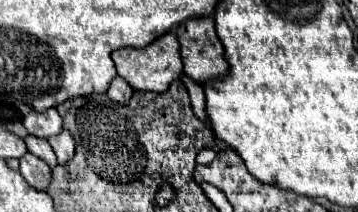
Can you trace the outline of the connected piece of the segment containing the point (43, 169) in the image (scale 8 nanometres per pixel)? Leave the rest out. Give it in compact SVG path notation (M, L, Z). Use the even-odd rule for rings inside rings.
M27 152L23 158L19 158L19 172L21 176L37 190L47 190L49 180L51 180L51 170L49 166L41 160L35 158L31 152Z

